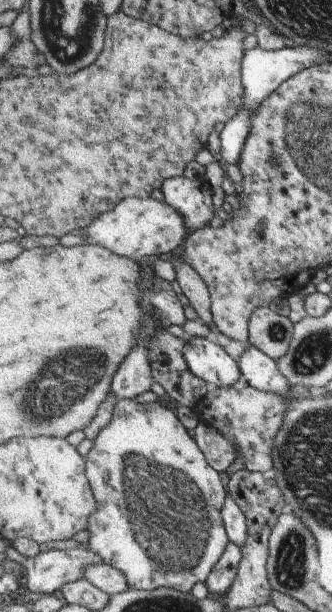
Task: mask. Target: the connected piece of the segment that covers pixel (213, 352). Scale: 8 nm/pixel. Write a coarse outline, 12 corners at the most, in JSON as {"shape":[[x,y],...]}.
{"shape":[[186,337],[192,373],[211,387],[232,388],[238,362],[206,337]]}

